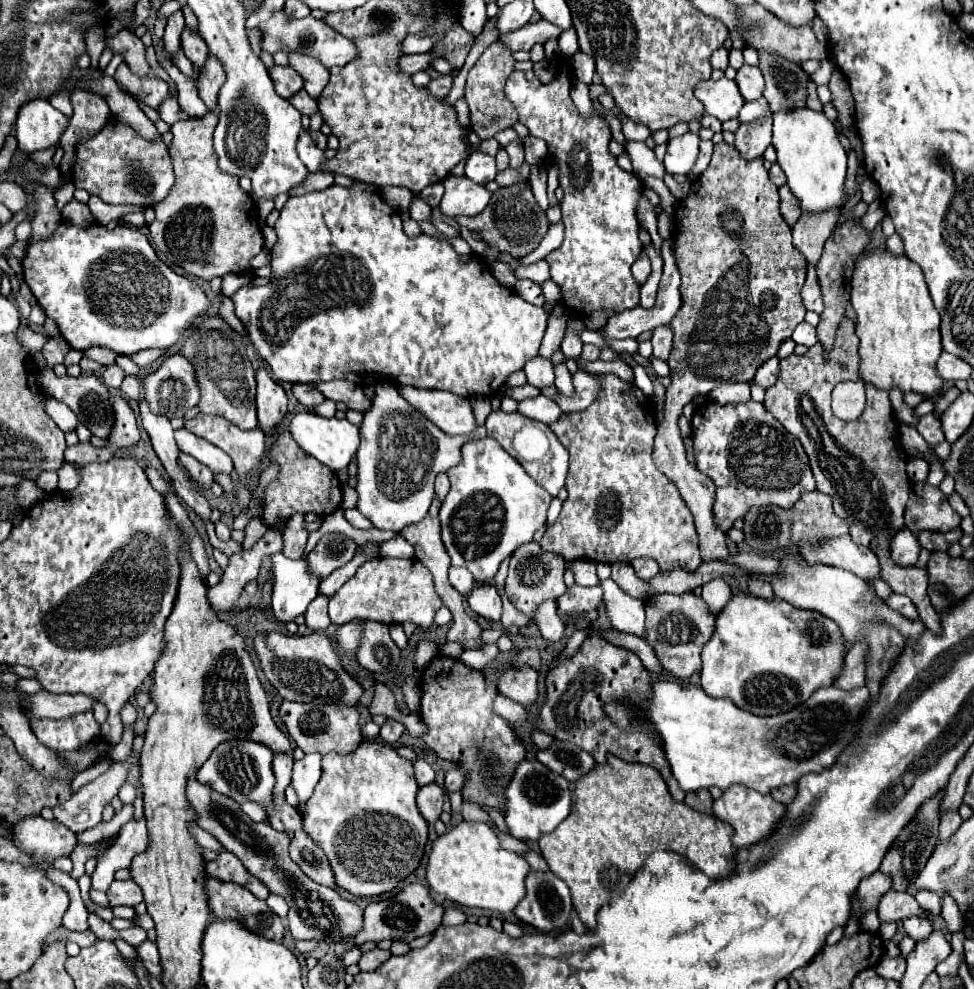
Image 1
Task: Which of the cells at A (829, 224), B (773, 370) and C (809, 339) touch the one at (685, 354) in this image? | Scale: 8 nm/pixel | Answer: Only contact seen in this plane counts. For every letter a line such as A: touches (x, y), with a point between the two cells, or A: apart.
A: touches (796, 247)
B: touches (761, 365)
C: touches (795, 328)

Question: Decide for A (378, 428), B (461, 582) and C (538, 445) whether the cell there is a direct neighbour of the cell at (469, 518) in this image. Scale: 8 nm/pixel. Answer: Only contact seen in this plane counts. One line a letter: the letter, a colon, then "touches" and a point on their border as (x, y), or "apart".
A: touches (460, 450)
B: touches (466, 568)
C: touches (521, 466)

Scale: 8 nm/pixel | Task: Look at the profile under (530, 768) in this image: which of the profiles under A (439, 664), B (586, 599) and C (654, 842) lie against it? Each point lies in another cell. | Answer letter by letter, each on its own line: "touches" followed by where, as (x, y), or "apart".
A: touches (508, 782)
B: apart
C: touches (562, 819)

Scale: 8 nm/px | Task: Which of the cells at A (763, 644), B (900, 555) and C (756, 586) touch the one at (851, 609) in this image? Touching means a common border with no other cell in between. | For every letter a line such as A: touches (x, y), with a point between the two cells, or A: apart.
A: touches (818, 612)
B: apart
C: touches (772, 587)

